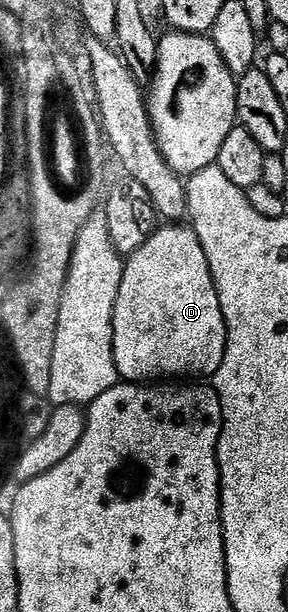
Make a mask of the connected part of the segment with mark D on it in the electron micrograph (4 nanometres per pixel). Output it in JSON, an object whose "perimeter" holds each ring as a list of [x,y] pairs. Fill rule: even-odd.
{"perimeter":[[[174,222],[168,228],[159,227],[140,246],[140,250],[133,252],[125,261],[123,270],[123,281],[120,282],[119,296],[116,298],[114,310],[114,356],[116,370],[119,377],[126,382],[174,382],[177,376],[186,376],[182,378],[212,378],[220,370],[224,362],[226,353],[226,323],[224,322],[224,310],[220,310],[220,298],[216,294],[214,279],[208,266],[208,258],[204,254],[204,246],[200,246],[198,235],[195,234],[193,227],[185,226]]]}

